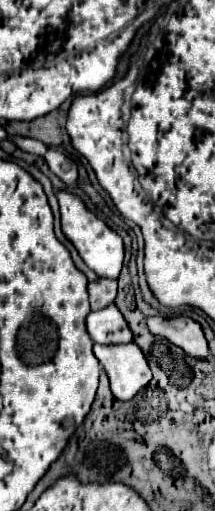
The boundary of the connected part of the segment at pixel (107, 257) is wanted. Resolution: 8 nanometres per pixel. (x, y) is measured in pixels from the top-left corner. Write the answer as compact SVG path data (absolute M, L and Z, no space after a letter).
M62 190L62 192L56 192L58 196L58 202L60 202L60 214L62 214L62 232L64 236L76 246L80 258L86 262L86 266L90 270L94 270L98 276L102 278L112 278L116 280L120 276L120 270L122 270L122 260L124 260L124 244L122 244L122 238L110 230L102 220L98 220L86 206L84 202Z

